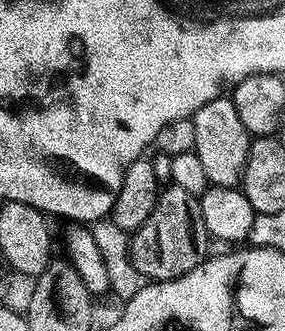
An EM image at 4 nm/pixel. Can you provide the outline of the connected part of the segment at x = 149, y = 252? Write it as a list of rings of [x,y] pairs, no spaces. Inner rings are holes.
[[[169,183],[158,192],[151,215],[147,215],[140,227],[132,230],[129,259],[146,282],[170,281],[199,267],[210,256],[209,244],[211,238],[203,223],[198,194]]]

